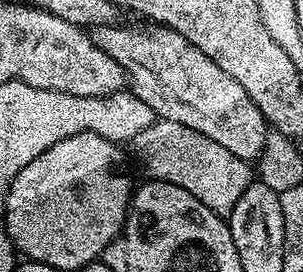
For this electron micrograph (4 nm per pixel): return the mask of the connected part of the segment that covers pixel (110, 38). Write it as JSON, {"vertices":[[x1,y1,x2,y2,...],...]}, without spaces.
{"vertices":[[115,24,113,26,100,26,93,31,92,37,96,45,126,74,132,92,140,96,150,108,154,110,159,119,168,121,178,121,196,132,223,145,224,148,234,153,236,156,245,160,254,160,259,157,266,147,266,138,268,135,268,123,266,117,256,108,252,96,244,92,239,81,234,80,220,64,213,60,208,60,196,44,188,44,180,32,176,32,168,26,159,24,144,24,148,26,122,26]]}

